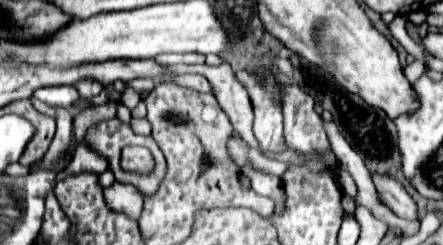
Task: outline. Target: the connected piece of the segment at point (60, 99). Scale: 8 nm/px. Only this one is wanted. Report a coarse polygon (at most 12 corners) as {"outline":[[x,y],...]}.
{"outline":[[74,86],[38,88],[34,94],[48,106],[70,108],[78,100]]}

